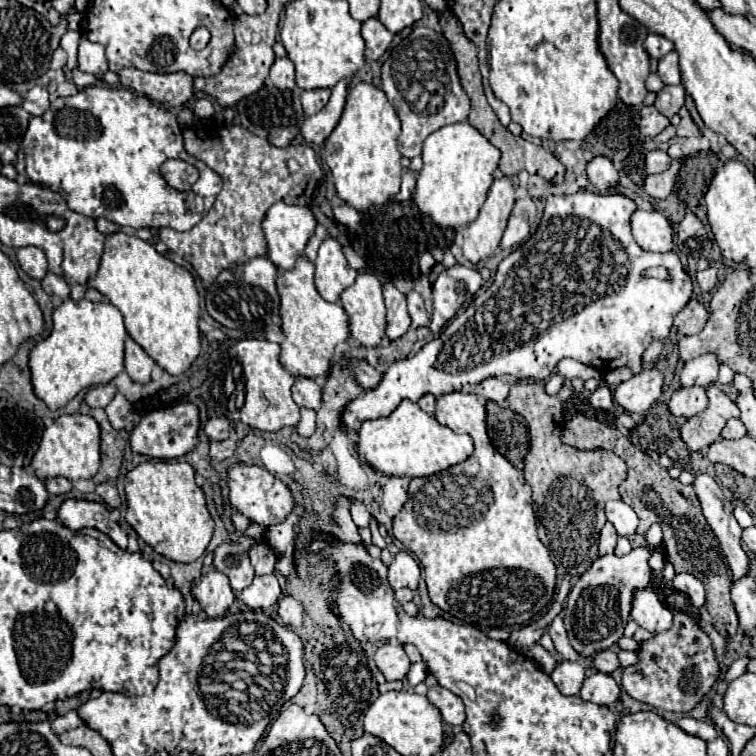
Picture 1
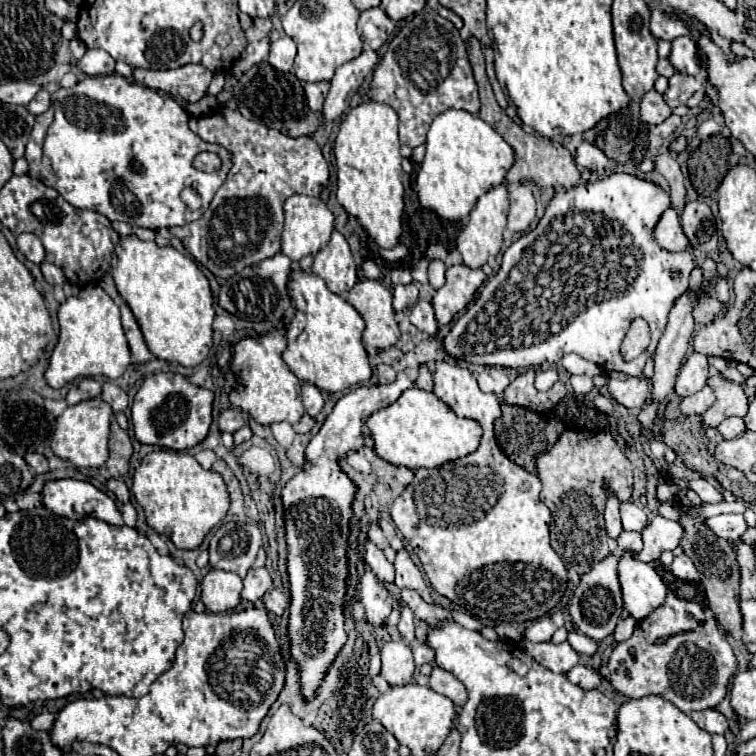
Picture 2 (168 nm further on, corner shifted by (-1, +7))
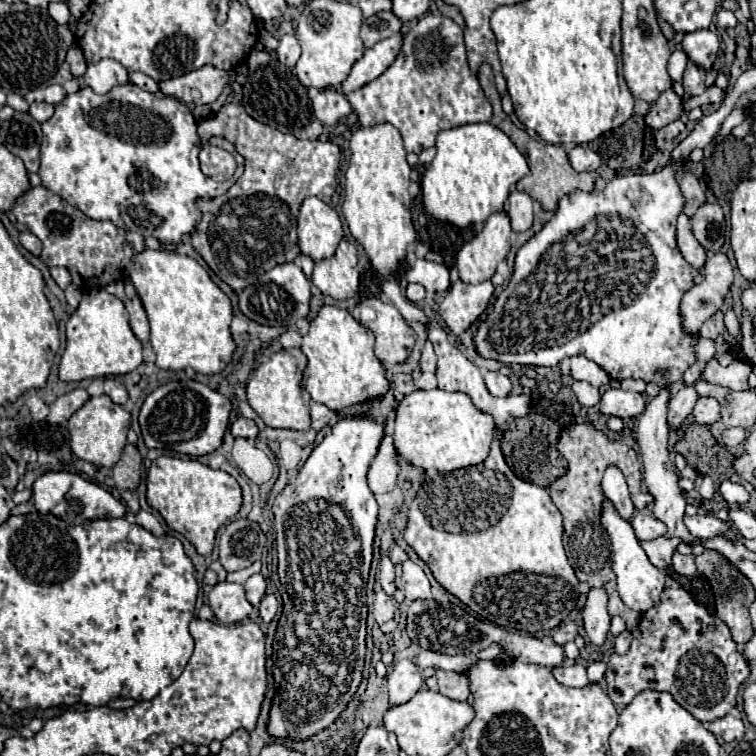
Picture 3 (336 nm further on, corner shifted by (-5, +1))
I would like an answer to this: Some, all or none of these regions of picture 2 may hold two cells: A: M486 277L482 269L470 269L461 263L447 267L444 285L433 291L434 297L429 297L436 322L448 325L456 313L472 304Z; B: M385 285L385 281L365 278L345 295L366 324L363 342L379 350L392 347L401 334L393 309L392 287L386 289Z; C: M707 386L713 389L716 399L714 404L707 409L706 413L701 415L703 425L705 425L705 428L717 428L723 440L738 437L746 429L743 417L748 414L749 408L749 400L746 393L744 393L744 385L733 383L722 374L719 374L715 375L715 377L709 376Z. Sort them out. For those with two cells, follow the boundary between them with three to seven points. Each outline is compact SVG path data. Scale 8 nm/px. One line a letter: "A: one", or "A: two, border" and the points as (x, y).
A: one
B: one
C: two, border (742, 418), (734, 415), (728, 416), (717, 428)

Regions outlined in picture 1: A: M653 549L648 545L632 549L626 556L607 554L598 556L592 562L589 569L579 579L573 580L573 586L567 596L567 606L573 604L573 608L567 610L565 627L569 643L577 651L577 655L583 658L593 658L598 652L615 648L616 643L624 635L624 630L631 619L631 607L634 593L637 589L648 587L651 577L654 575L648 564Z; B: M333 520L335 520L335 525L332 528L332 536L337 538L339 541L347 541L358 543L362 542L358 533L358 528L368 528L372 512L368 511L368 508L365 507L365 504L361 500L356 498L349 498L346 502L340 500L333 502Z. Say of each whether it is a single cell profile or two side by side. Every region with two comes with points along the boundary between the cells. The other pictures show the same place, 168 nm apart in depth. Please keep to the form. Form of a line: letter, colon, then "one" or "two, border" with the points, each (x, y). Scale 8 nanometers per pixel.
A: one
B: two, border (346, 501), (350, 517), (358, 527)

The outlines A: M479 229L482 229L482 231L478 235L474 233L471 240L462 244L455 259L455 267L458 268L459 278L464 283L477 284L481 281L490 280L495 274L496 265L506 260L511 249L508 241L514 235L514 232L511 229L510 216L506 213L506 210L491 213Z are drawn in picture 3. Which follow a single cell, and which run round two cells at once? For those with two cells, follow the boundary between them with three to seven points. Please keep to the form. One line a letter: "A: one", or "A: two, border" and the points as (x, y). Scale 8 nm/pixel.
A: one

